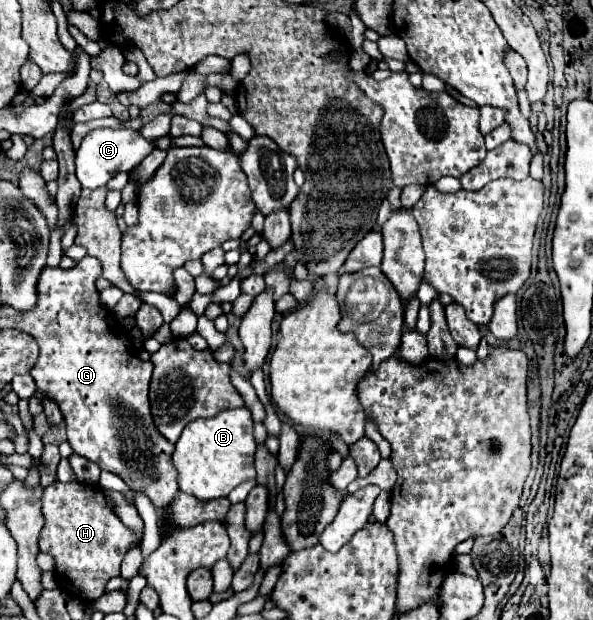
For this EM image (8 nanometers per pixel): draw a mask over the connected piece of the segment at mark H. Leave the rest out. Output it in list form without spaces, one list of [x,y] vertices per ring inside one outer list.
[[[57,481],[45,487],[43,515],[45,527],[41,531],[39,547],[55,559],[55,575],[61,579],[57,585],[79,599],[99,599],[105,593],[107,581],[119,575],[125,553],[143,539],[143,533],[131,531],[115,515],[107,505],[105,493],[97,485]]]

